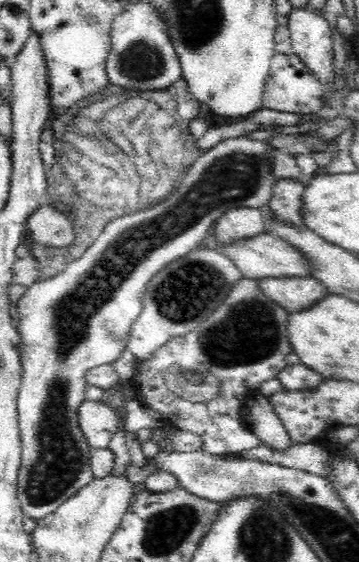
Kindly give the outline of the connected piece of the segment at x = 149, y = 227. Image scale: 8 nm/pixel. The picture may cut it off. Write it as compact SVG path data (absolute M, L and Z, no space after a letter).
M248 137L229 138L219 142L216 146L210 147L210 150L204 151L201 156L192 163L190 169L185 170L182 174L183 178L179 179L174 190L160 203L153 208L142 212L128 214L128 216L126 215L111 220L107 224L108 226L102 230L102 234L99 238L94 240L94 244L92 244L80 258L67 264L66 268L56 276L46 278L46 280L36 281L32 286L27 288L27 291L18 302L19 320L16 322L16 327L21 338L21 365L23 370L17 398L19 431L23 448L16 494L26 517L36 520L44 518L47 514L53 513L67 498L76 494L80 488L89 485L90 482L93 481L94 475L93 470L91 469L92 449L87 444L86 437L84 436L82 429L80 429L77 418L79 406L85 399L85 390L87 387L87 381L85 380L86 372L92 368L96 368L96 366L100 366L100 364L114 363L120 358L120 354L122 354L124 349L128 346L132 322L136 321L138 316L142 313L146 284L152 280L154 274L160 272L160 270L165 266L168 266L170 262L174 262L174 260L178 260L178 258L182 258L182 256L186 256L186 254L192 253L196 248L199 248L201 246L201 241L206 238L209 228L214 226L218 218L221 218L228 210L234 208L261 210L264 206L269 205L269 201L273 194L273 188L277 182L277 177L273 175L272 157L268 155L270 154L270 150L273 149L278 148L272 146L272 143L268 143L268 140L252 140Z

